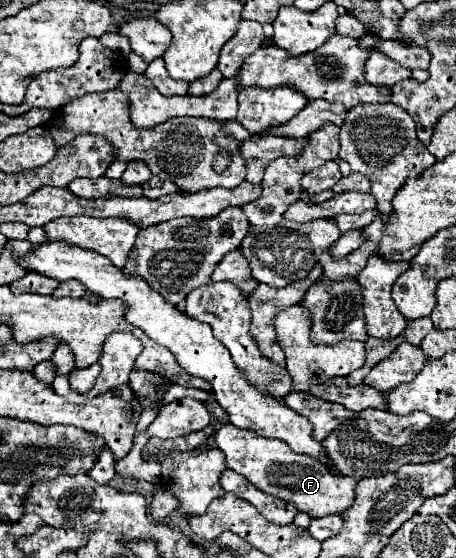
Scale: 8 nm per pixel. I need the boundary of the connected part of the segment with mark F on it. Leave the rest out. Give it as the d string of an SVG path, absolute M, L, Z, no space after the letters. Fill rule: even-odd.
M232 424L222 426L214 434L214 440L226 454L226 464L230 470L246 476L258 490L292 502L298 510L310 514L312 518L342 514L354 502L354 478L332 474L324 464L320 464L320 460L292 452L282 440L262 438L256 432L240 430Z

